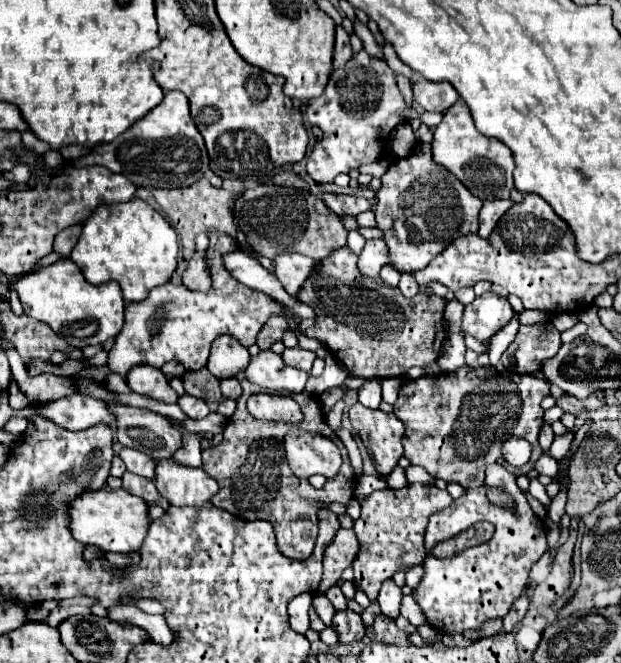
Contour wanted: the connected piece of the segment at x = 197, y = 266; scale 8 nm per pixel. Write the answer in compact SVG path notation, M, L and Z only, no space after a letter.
M196 252L192 256L188 268L182 274L182 284L188 290L194 290L194 292L208 292L210 290L212 280L210 280L210 274L206 272L206 264L204 264L204 256L202 254Z

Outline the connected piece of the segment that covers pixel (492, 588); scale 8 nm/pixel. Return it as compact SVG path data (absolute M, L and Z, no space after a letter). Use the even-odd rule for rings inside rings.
M490 464L486 468L482 488L466 490L464 496L446 506L446 510L438 510L434 512L434 516L430 516L424 536L426 550L430 550L440 540L456 536L458 532L480 520L490 522L496 528L490 542L468 548L446 560L426 556L422 562L424 576L418 588L414 588L412 596L422 608L426 624L434 626L442 634L462 634L464 630L478 630L488 618L504 618L514 600L522 594L528 582L530 566L548 550L544 522L534 516L530 504L526 502L526 496L516 486L514 474L510 474L500 464ZM488 488L498 488L500 492L510 494L510 498L514 498L514 510L510 510L510 506L504 508L492 504L486 496Z

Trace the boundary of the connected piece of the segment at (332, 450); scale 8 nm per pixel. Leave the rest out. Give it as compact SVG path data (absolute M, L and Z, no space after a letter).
M292 426L284 442L288 464L298 478L310 478L312 474L334 478L338 474L340 450L330 438Z

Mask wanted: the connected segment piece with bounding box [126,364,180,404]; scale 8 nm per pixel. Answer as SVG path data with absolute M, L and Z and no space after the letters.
M134 366L134 370L128 372L126 376L128 386L132 388L132 392L138 392L142 396L148 396L152 400L158 402L166 402L166 404L176 404L178 402L178 394L172 390L172 386L168 384L168 378L152 366Z

